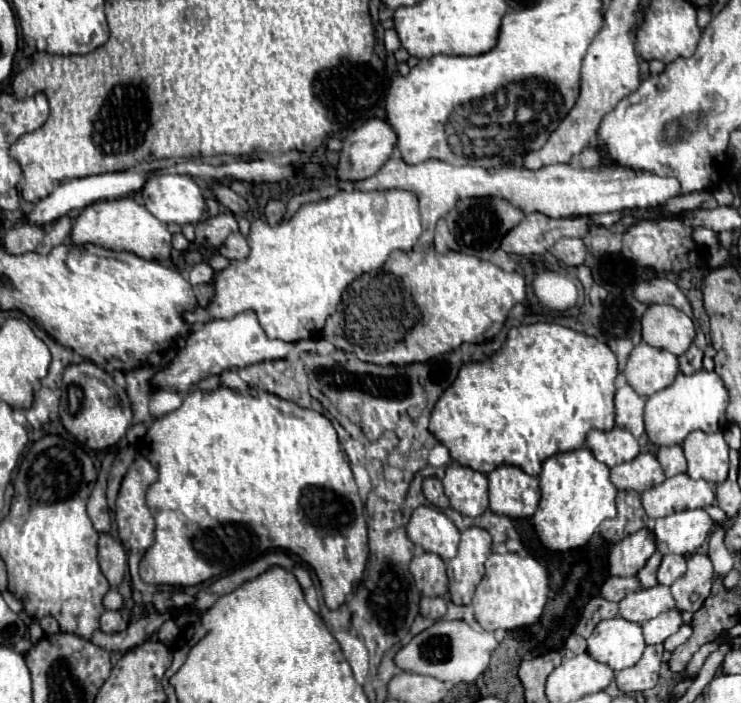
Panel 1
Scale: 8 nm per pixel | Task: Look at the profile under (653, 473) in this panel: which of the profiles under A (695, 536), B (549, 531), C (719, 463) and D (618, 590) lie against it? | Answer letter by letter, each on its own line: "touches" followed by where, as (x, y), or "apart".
A: apart
B: touches (616, 487)
C: apart
D: apart

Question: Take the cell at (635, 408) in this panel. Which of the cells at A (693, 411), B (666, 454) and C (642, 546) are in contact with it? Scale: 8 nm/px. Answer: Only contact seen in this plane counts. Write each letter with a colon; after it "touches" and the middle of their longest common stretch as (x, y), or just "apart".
A: touches (643, 410)
B: apart
C: apart

